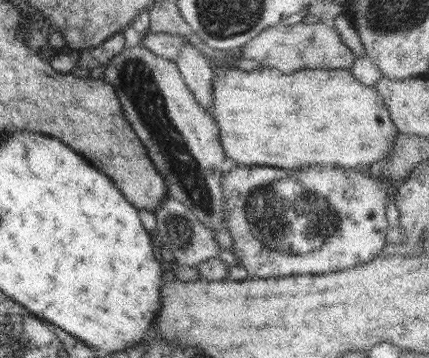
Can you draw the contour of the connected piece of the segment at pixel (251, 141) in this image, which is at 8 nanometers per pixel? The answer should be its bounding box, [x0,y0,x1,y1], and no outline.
[208,62,398,169]

